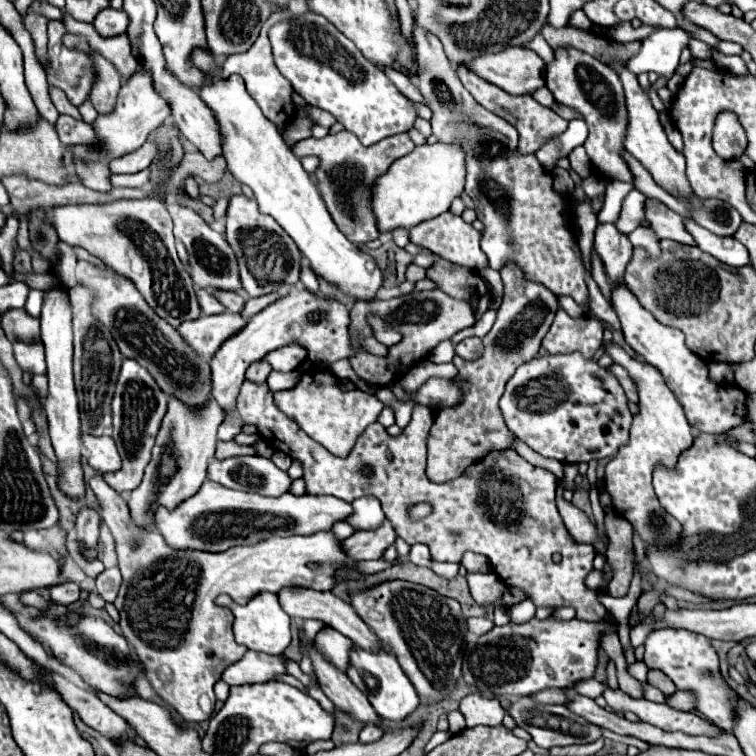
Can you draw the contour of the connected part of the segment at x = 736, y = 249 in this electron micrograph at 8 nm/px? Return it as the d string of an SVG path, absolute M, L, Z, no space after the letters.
M686 218L684 226L700 250L712 254L714 258L728 264L730 268L740 268L740 266L750 264L748 250L736 238L716 236L712 232L708 232L706 228L700 228L700 224L696 224L692 218Z

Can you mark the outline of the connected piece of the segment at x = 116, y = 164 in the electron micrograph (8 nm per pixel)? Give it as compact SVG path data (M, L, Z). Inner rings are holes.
M150 138L150 140L146 140L144 146L140 146L140 150L112 160L110 170L116 174L134 174L134 172L148 168L150 162L154 160L154 156L156 156L156 142Z

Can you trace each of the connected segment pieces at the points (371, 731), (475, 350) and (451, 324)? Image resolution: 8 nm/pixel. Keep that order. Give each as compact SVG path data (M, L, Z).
M368 724L368 726L364 726L364 730L360 732L360 742L362 742L362 744L376 742L376 740L382 738L382 734L384 734L384 730L382 730L380 726L372 726L372 724Z
M476 336L462 340L460 344L456 344L456 354L464 360L476 360L482 354L482 340Z
M430 290L430 292L410 292L404 296L396 296L390 300L358 300L354 308L350 310L350 320L352 320L352 332L360 332L360 336L372 336L372 328L368 328L368 316L380 316L384 322L388 322L396 332L402 334L400 344L394 344L388 348L388 356L372 356L370 352L360 352L356 350L356 356L350 356L348 362L352 364L354 372L364 378L368 384L380 384L380 376L386 374L390 366L406 366L412 368L420 360L428 358L434 346L438 346L442 340L452 338L456 332L470 328L474 324L474 310L468 302L450 298L448 294L440 290Z

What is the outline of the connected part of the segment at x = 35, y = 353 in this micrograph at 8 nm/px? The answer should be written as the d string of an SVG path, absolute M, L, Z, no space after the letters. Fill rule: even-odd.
M40 342L38 344L14 344L14 356L22 372L46 374L44 346Z

